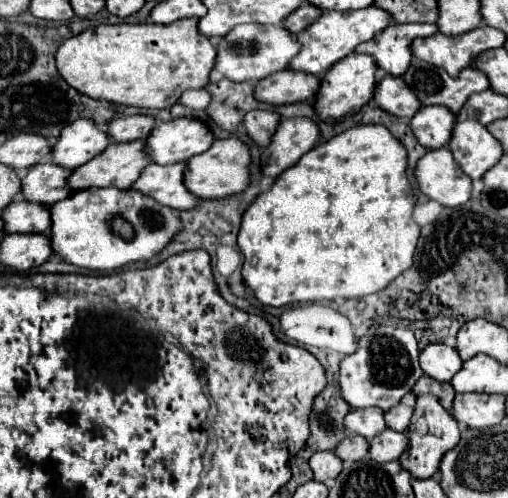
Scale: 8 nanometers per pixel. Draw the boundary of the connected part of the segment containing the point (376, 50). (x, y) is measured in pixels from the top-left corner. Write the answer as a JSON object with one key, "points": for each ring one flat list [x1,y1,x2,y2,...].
{"points":[[389,22,389,26,381,34,377,34,377,38,359,44,355,52,371,56,383,72,401,76,411,62,409,44,419,36,431,36,435,32,437,32,435,24]]}

